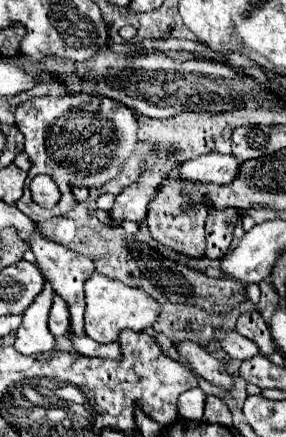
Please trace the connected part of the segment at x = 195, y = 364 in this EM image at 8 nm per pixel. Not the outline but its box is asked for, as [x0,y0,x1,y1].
[176,341,232,389]

